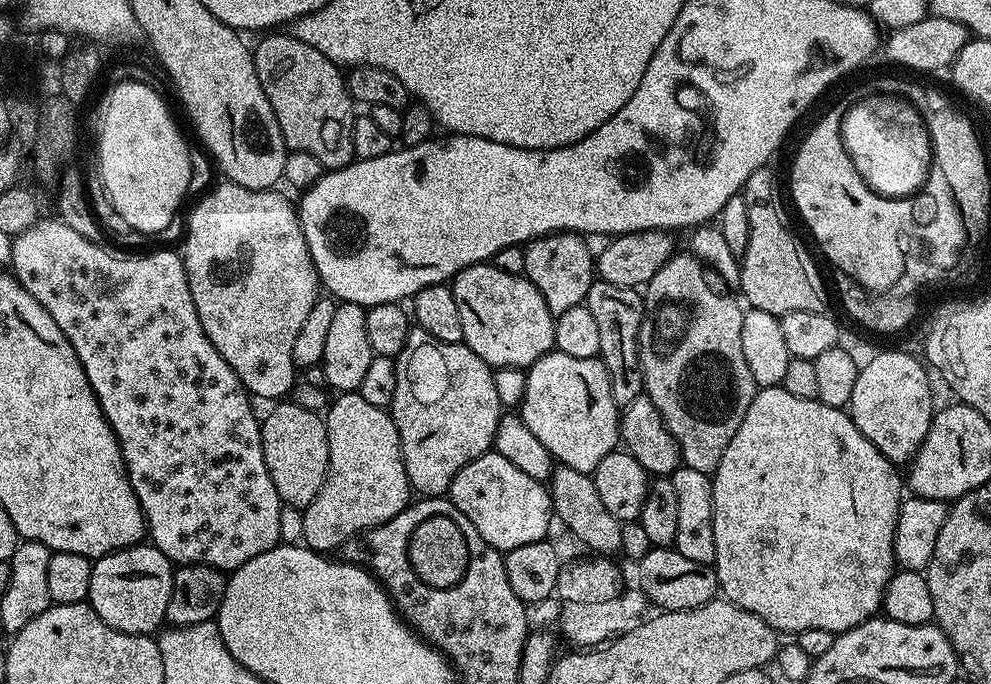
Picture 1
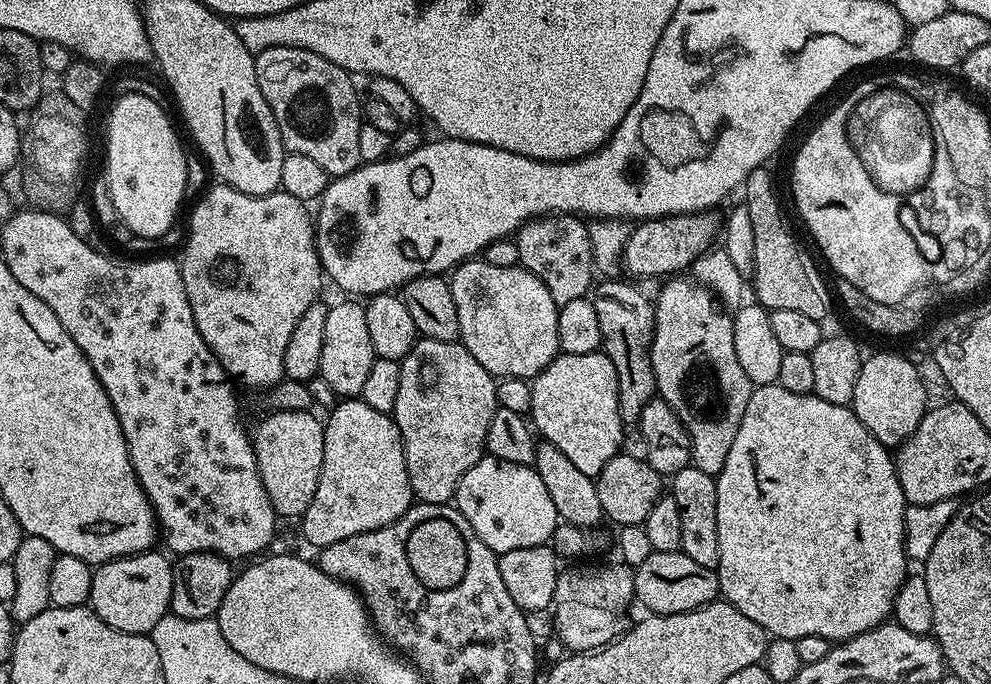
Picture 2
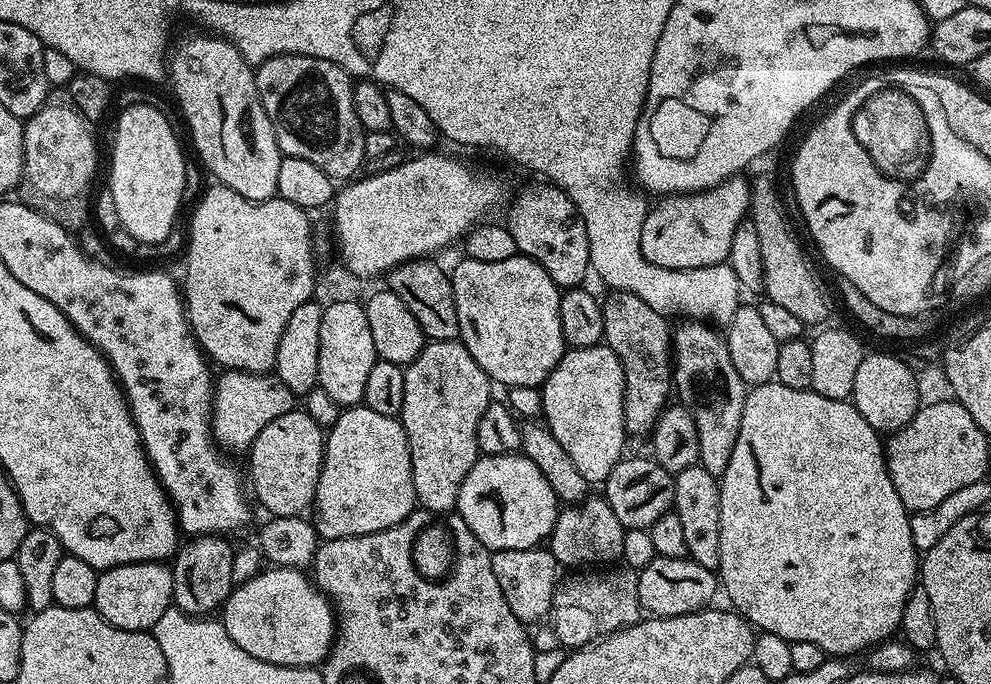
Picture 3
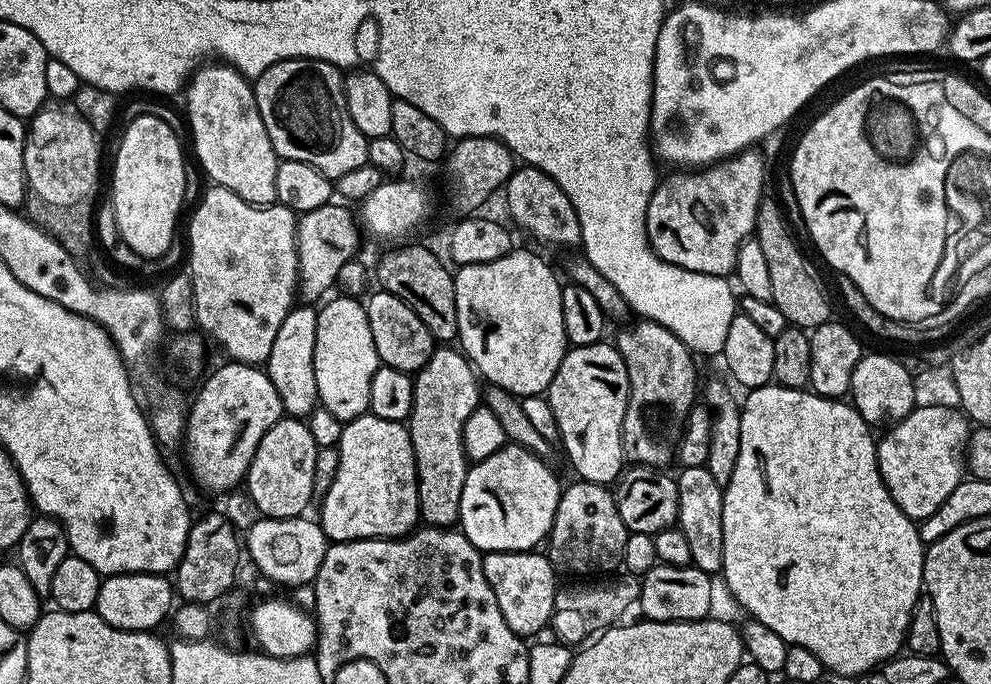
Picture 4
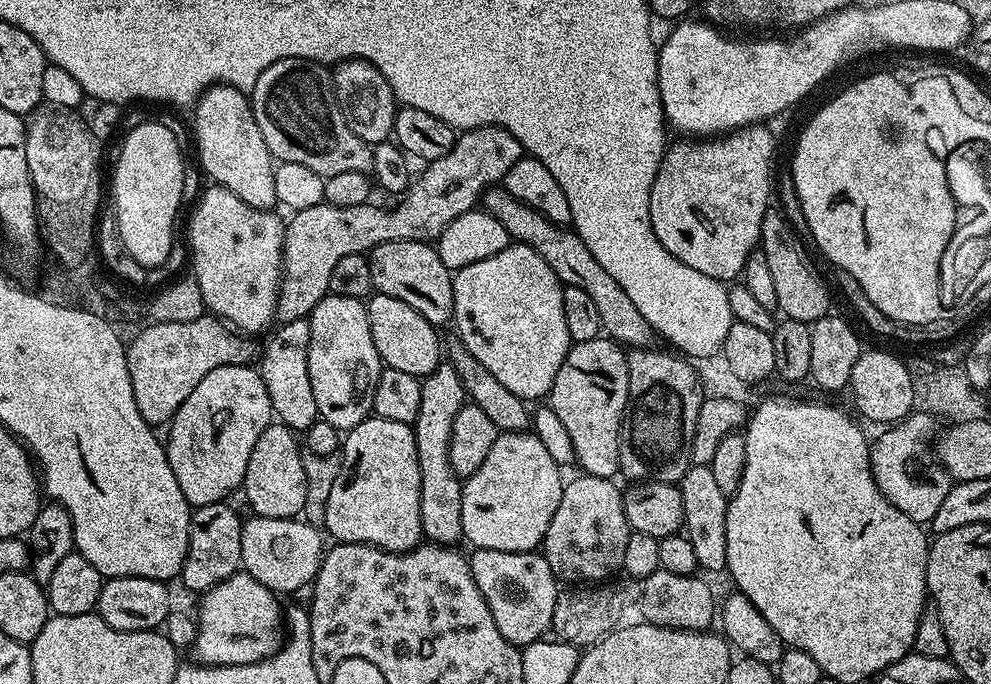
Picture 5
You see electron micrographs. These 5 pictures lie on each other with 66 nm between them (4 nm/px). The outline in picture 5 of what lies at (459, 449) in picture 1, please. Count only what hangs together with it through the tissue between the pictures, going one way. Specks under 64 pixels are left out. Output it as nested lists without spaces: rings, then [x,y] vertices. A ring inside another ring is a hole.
[[[444,362],[423,377],[420,389],[422,406],[418,406],[418,418],[414,425],[420,471],[420,530],[429,541],[456,546],[464,535],[462,480],[450,466],[450,430],[458,410],[466,402],[464,387],[452,365]]]

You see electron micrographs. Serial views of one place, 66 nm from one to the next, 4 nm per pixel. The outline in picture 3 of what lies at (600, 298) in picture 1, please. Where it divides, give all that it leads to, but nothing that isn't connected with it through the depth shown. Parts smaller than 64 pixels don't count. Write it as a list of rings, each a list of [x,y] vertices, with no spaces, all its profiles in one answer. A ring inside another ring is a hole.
[[[615,290],[607,293],[608,297],[603,297],[604,306],[604,338],[603,343],[622,362],[622,374],[624,375],[624,431],[629,437],[644,436],[651,433],[652,427],[656,425],[656,419],[665,408],[669,407],[670,399],[674,392],[672,383],[672,366],[674,363],[674,353],[672,350],[673,333],[668,332],[669,317],[664,316],[658,310],[650,310],[642,298],[638,298],[629,292],[618,292]]]

